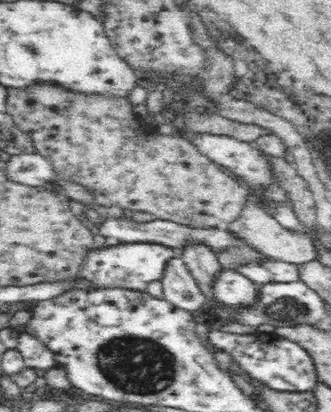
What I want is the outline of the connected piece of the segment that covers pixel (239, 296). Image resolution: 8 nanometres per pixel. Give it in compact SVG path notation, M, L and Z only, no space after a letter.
M225 270L217 276L213 294L217 302L221 302L225 308L237 310L237 312L249 312L257 308L259 296L261 296L261 286L255 284L253 280L245 278L239 272Z

